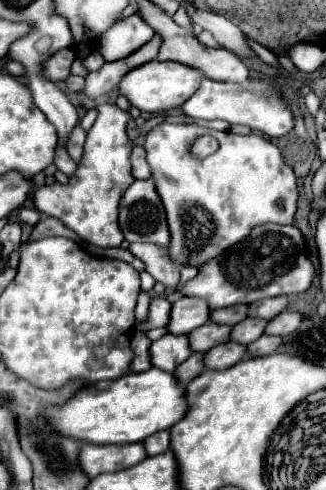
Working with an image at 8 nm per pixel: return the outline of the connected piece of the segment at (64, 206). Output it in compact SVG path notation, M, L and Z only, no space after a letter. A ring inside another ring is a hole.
M99 105L97 119L87 131L83 145L83 157L77 163L67 183L47 183L33 191L33 203L39 213L59 219L65 227L75 231L83 241L97 247L119 247L123 235L117 223L117 207L121 195L135 181L131 175L131 139L127 137L125 123L131 115L121 111L117 105Z

